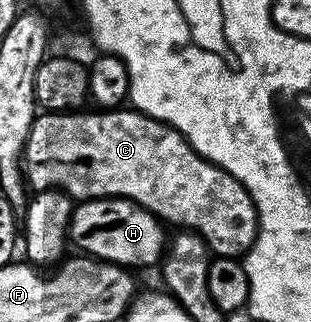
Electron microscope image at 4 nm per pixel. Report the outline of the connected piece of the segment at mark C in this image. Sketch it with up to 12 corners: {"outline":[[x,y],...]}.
{"outline":[[136,109],[41,113],[34,192],[132,193],[229,257],[257,211],[176,126]]}

